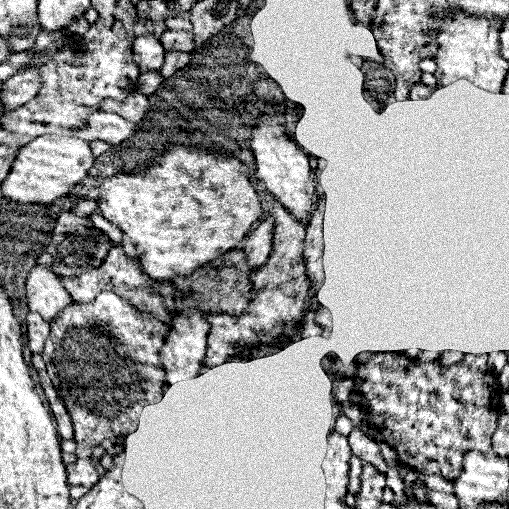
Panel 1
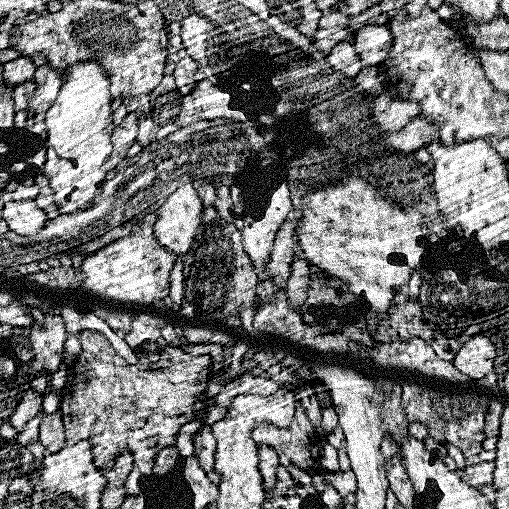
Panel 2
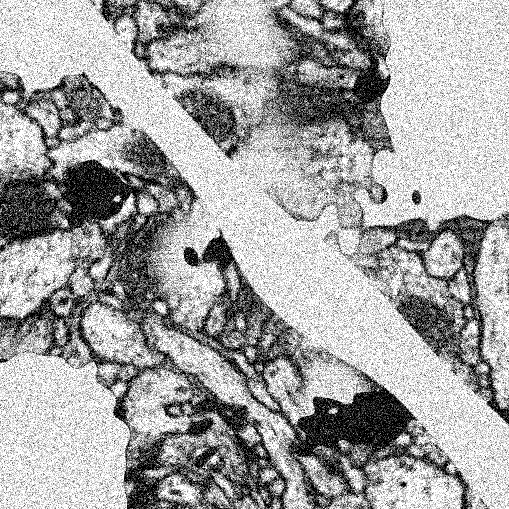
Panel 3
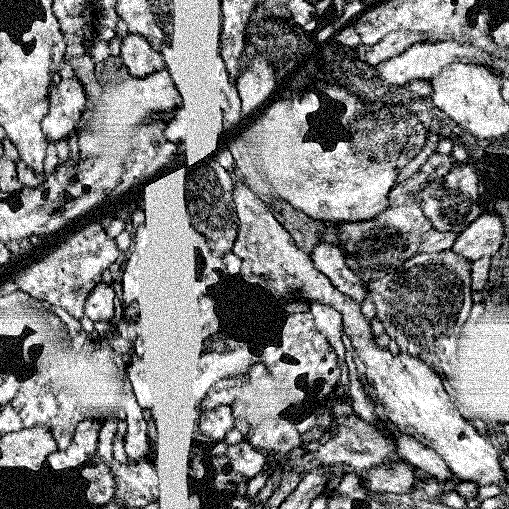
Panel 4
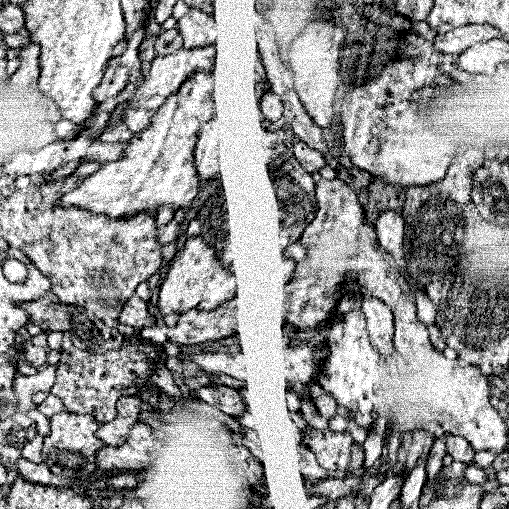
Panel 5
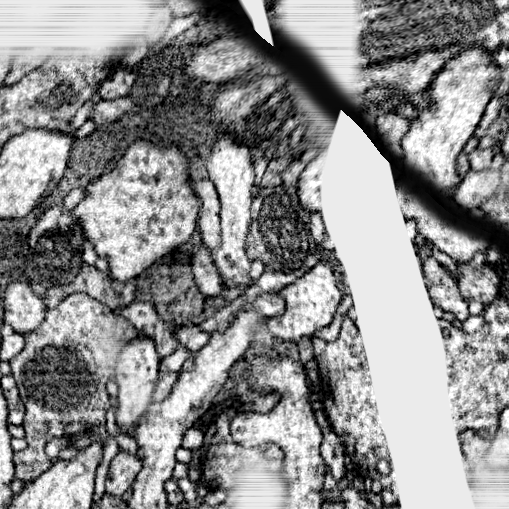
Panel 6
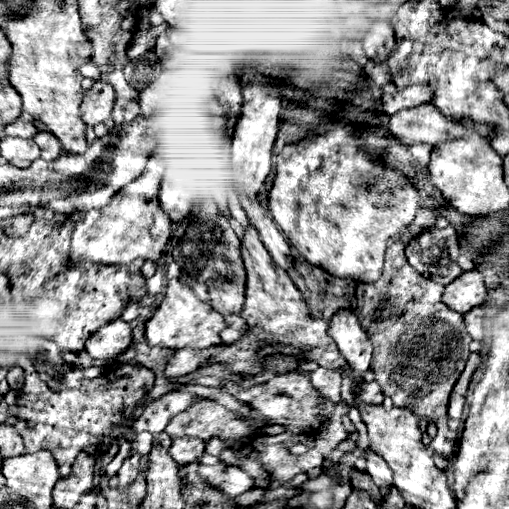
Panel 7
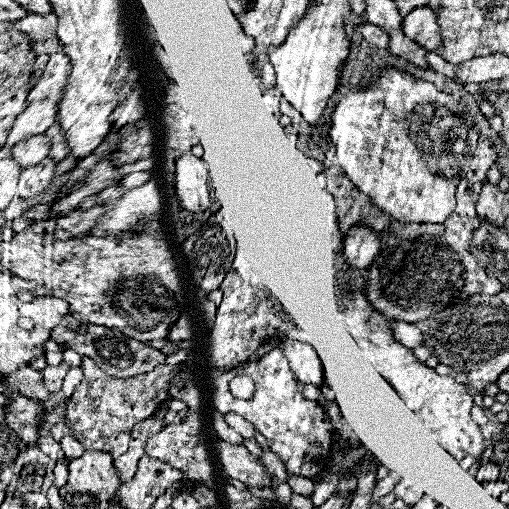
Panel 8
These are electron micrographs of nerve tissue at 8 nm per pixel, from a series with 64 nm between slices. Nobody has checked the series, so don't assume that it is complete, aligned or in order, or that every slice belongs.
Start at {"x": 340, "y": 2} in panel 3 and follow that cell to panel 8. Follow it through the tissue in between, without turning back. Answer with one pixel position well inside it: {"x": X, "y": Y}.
{"x": 421, "y": 25}

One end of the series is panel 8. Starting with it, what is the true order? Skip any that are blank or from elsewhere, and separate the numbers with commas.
8, 5, 4, 7, 1, 2, 6, 3

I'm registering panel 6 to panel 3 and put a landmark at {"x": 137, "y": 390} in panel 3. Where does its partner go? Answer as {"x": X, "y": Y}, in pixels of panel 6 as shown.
{"x": 298, "y": 370}

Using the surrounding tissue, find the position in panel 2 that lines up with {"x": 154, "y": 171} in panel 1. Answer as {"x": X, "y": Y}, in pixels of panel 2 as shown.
{"x": 380, "y": 198}

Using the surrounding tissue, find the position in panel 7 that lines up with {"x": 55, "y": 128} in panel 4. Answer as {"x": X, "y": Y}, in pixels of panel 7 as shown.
{"x": 89, "y": 118}

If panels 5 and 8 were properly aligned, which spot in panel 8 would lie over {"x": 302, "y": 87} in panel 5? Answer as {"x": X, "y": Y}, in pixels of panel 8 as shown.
{"x": 292, "y": 91}

